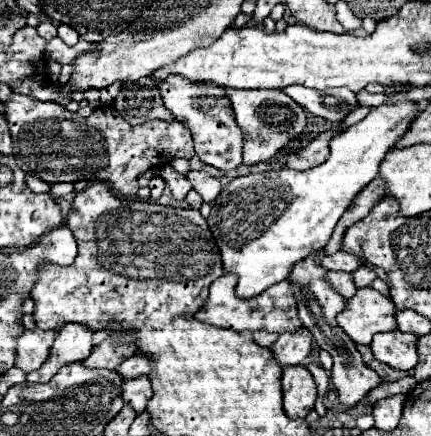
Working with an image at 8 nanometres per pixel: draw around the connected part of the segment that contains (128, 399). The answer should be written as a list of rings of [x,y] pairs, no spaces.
[[[149,377],[125,381],[125,383],[121,385],[121,397],[123,397],[123,401],[125,401],[127,405],[131,405],[137,415],[145,411],[147,401],[149,401],[151,395],[153,395],[153,391],[151,391]]]

